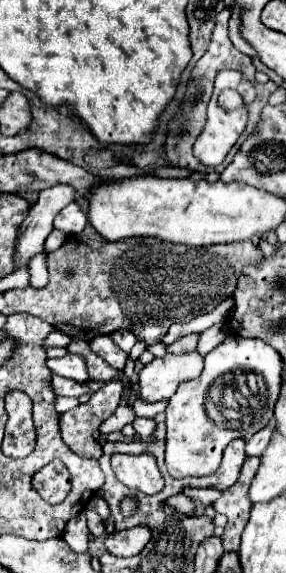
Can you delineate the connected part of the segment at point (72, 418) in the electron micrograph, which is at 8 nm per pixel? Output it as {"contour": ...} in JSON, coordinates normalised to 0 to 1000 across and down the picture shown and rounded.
{"contour":[[[420,661],[364,668],[308,703],[273,707],[210,724],[210,756],[224,773],[280,798],[350,801],[357,777],[329,766],[329,756],[413,710],[427,686]]]}

